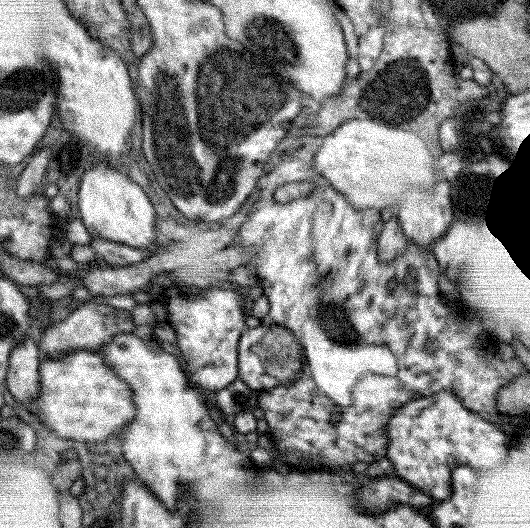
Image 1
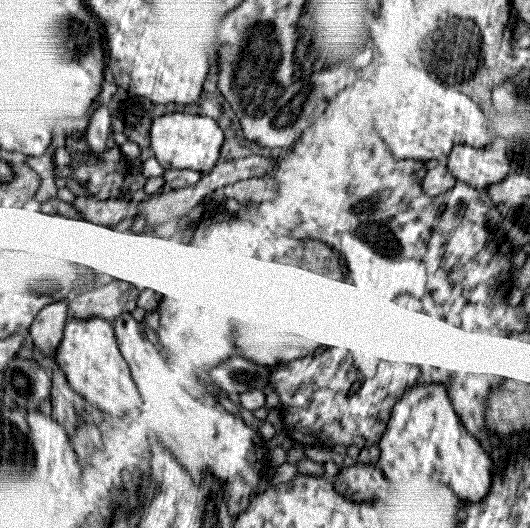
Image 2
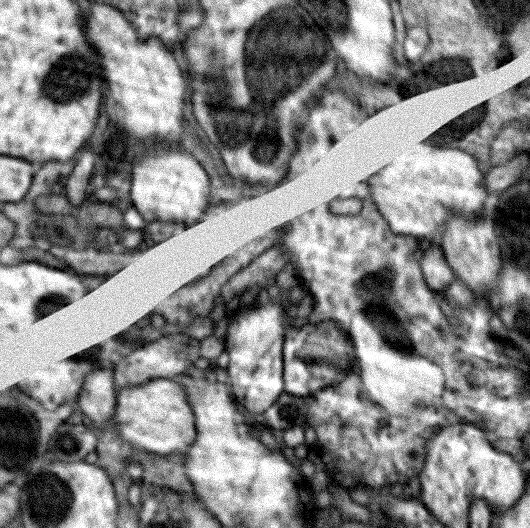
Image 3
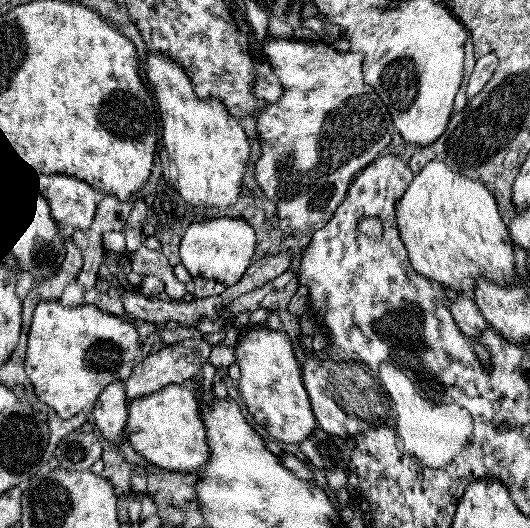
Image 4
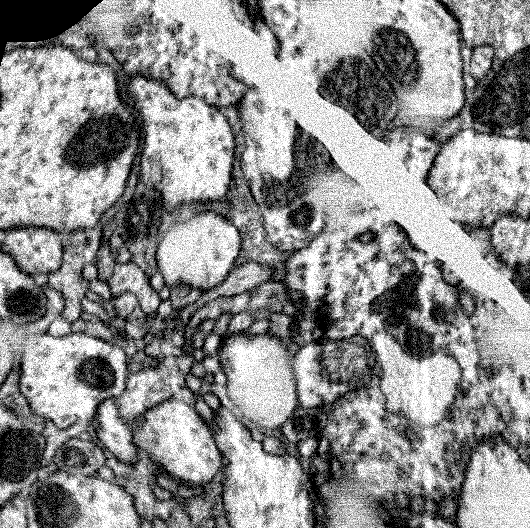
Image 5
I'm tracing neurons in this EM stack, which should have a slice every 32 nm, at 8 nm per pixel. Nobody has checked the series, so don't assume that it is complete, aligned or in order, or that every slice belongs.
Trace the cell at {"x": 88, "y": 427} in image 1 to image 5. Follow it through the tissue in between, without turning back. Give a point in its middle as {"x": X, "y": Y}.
{"x": 177, "y": 439}

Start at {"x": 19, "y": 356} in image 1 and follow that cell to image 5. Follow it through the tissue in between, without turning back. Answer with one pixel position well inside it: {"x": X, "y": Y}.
{"x": 114, "y": 430}

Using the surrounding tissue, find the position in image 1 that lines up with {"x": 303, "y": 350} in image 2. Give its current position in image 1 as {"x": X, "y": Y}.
{"x": 277, "y": 380}

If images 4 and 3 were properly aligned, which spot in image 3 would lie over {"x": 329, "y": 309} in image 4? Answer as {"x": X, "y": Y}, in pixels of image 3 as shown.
{"x": 314, "y": 278}

